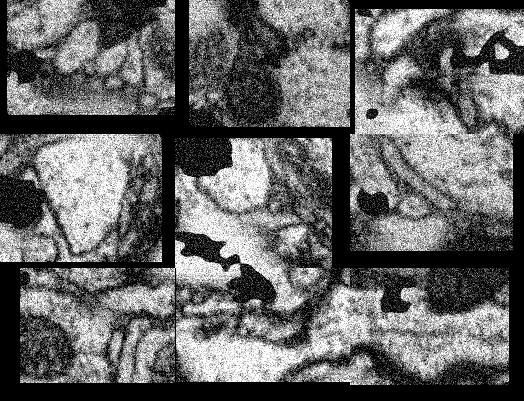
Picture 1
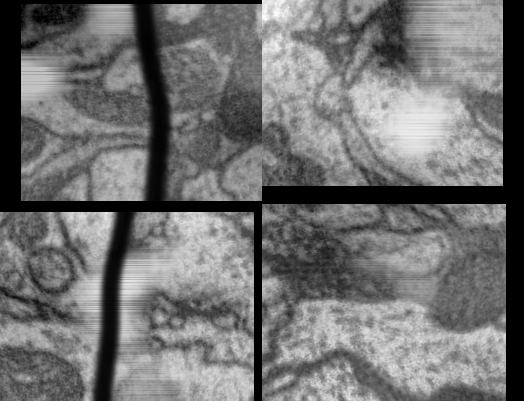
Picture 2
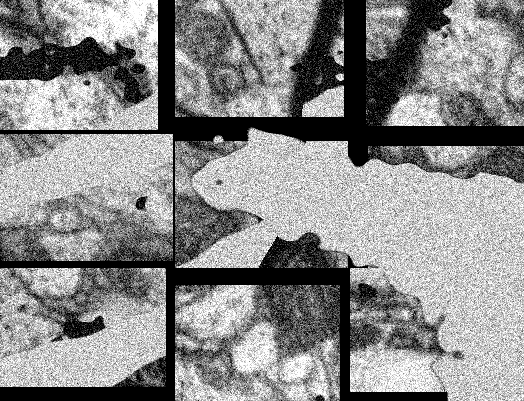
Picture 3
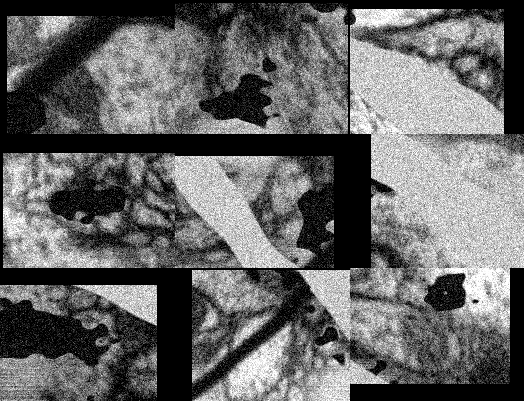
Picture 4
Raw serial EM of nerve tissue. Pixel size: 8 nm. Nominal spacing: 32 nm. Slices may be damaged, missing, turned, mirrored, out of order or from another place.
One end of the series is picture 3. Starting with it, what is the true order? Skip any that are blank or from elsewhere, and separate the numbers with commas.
3, 1, 2, 4

